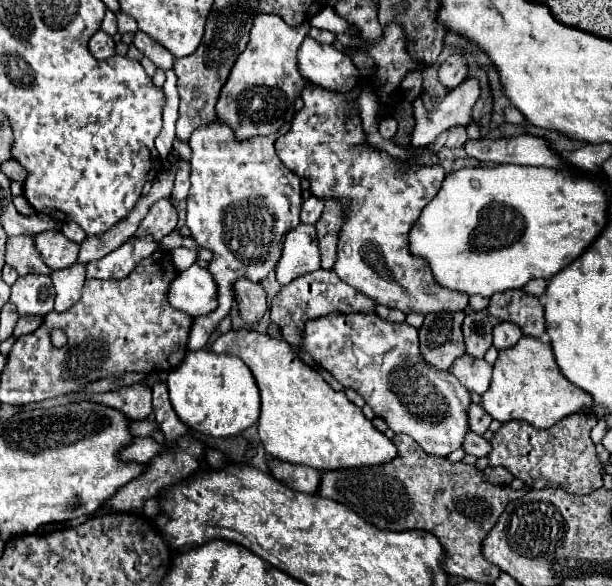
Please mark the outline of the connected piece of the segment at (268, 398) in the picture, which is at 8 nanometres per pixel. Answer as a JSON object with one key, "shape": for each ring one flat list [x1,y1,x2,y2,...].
{"shape":[[230,330,222,334,212,352,238,356,254,374,262,408,258,436,266,452,282,462,304,464,316,470,338,470,352,466,372,466,390,462,396,446,378,432,372,422,354,406,344,392,336,392,308,364,304,364,282,338,258,334,254,330]]}

